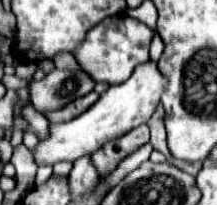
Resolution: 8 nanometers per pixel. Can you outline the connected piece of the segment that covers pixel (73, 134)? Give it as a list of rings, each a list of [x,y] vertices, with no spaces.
[[[149,60],[147,64],[137,66],[127,82],[109,86],[109,90],[105,90],[101,94],[101,98],[87,112],[83,112],[81,116],[77,116],[65,124],[51,124],[49,138],[39,142],[33,152],[35,162],[37,164],[55,164],[59,160],[73,162],[85,154],[93,154],[105,142],[121,138],[123,134],[137,128],[139,124],[145,124],[151,118],[151,114],[155,112],[165,86],[167,86],[167,78],[157,68],[157,62]]]

